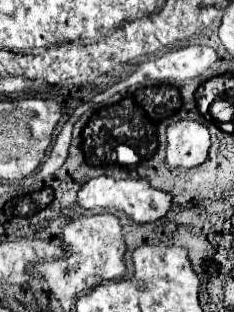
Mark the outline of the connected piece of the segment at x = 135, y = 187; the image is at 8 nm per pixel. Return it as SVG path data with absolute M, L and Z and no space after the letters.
M99 176L99 178L89 180L77 194L77 202L85 210L125 212L127 216L131 216L135 222L141 222L141 224L143 222L155 222L155 220L163 218L171 210L171 200L173 200L173 196L169 192L161 192L161 190L153 188L143 178L117 180L117 178L111 178L111 176Z

